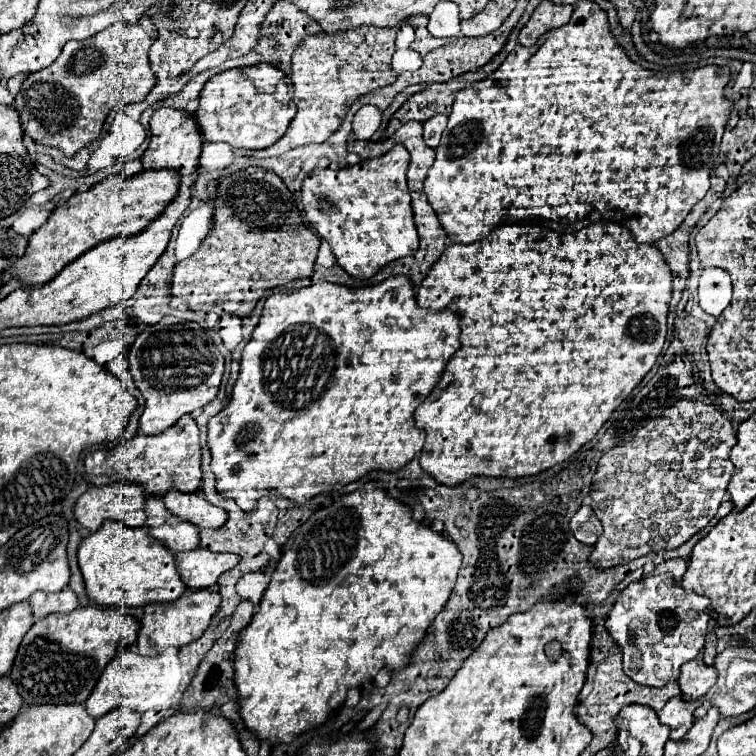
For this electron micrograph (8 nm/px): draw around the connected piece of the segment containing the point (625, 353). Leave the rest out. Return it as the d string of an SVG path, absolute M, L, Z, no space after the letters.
M598 220L578 232L558 234L538 224L504 224L498 226L488 238L472 244L452 244L430 268L428 276L416 292L422 308L444 310L448 304L462 318L462 346L450 358L440 382L430 396L414 412L416 426L426 430L426 442L420 452L420 466L436 482L454 486L470 476L532 476L552 468L558 462L570 458L586 442L590 442L602 424L612 416L620 402L640 384L640 380L652 370L662 346L666 342L666 316L672 300L672 272L662 258L662 252L652 244L638 244L632 232L616 222Z

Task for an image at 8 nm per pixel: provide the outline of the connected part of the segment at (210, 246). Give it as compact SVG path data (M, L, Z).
M236 170L224 174L216 180L216 190L218 196L212 200L214 226L202 240L200 250L174 266L172 296L186 298L190 310L248 316L266 290L278 288L296 278L312 276L320 238L304 226L290 190L270 170Z

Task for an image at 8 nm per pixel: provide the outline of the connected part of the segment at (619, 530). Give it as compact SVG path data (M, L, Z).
M680 400L678 404L670 406L660 418L654 418L646 426L642 426L628 442L606 452L598 462L598 470L590 486L592 508L604 526L604 532L594 544L592 560L602 568L610 568L648 552L678 548L692 534L702 530L716 514L722 502L722 494L732 476L730 450L734 444L734 428L718 408L698 400Z

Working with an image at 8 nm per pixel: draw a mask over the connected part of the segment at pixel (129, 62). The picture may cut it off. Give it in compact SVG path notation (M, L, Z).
M142 16L134 26L116 24L82 42L66 42L54 64L28 74L14 100L24 132L34 142L62 150L68 158L98 140L102 124L116 104L140 102L154 88L148 50L156 38L156 26Z

